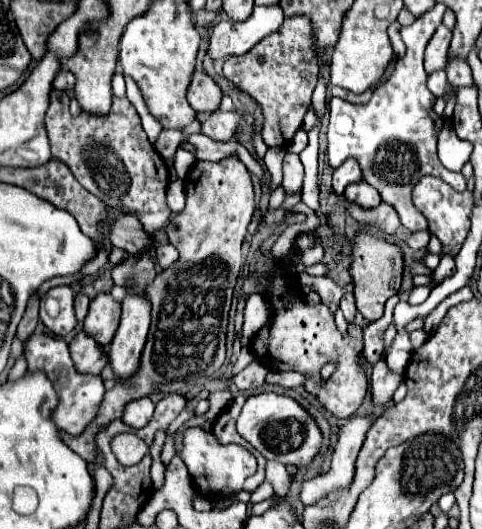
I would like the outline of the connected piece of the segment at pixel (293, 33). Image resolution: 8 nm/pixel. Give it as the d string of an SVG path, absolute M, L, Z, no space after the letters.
M308 16L284 18L278 32L266 36L244 56L224 62L224 76L242 92L248 92L264 108L264 142L268 148L286 148L300 130L318 80L318 54Z

